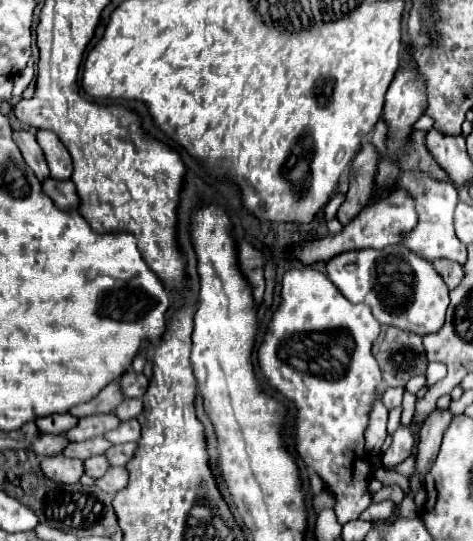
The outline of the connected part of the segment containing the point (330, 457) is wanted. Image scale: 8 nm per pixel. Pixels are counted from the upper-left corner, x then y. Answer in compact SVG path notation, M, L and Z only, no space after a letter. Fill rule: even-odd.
M313 267L289 269L283 277L281 305L273 313L273 321L259 347L259 365L269 383L297 405L297 451L301 459L319 473L335 499L335 515L341 525L359 519L373 503L369 491L371 465L365 449L365 429L369 427L369 411L375 403L377 387L381 385L381 369L371 355L371 345L379 337L377 325L367 305L355 305L341 295L329 277Z

